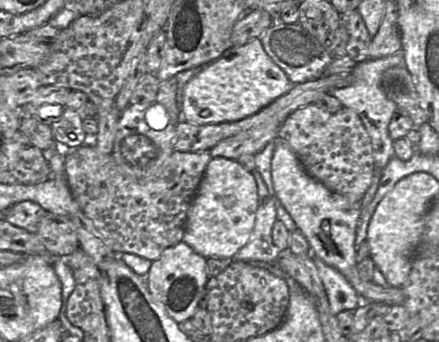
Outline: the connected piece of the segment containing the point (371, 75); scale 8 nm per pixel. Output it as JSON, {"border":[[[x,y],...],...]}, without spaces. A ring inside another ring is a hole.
{"border":[[[402,48],[400,53],[382,59],[366,59],[357,63],[354,70],[350,73],[353,75],[353,84],[330,91],[328,94],[337,98],[342,107],[351,109],[361,119],[371,141],[375,166],[380,170],[386,167],[392,157],[395,156],[393,140],[389,136],[388,126],[393,113],[396,111],[396,104],[387,98],[382,86],[382,74],[389,68],[404,65]]]}

